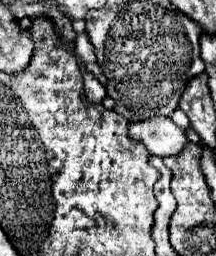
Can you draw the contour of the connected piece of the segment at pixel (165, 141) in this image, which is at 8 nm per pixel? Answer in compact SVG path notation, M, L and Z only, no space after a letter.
M153 117L133 123L129 127L129 135L135 141L141 141L151 155L159 157L179 155L185 143L189 143L185 129L181 129L171 117Z

